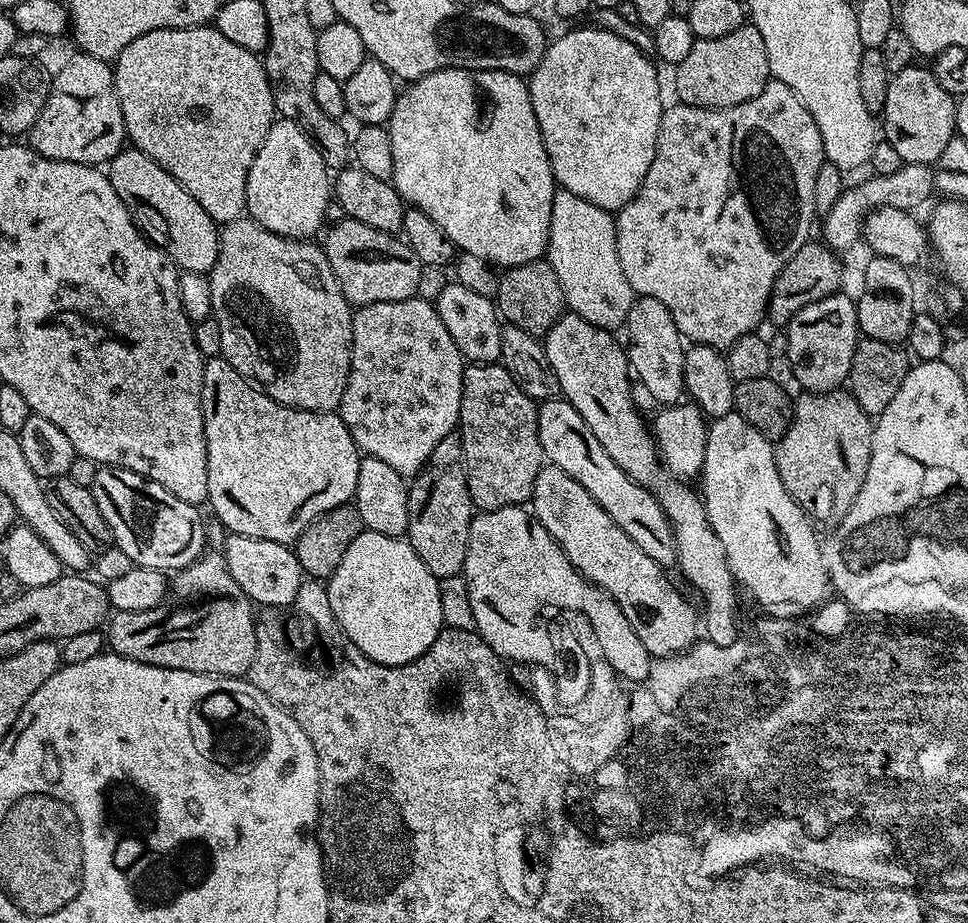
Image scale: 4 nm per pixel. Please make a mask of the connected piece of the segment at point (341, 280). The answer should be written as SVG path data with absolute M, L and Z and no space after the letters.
M347 218L335 221L331 227L323 233L322 247L330 262L330 270L334 270L334 278L349 304L402 302L421 291L422 265L407 240L390 232L374 230L374 226L366 226L366 222Z

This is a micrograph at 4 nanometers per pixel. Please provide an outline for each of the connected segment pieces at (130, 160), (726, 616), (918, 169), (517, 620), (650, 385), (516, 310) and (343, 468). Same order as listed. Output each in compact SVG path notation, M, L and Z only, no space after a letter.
M128 146L108 161L106 175L118 198L122 198L122 202L132 213L132 219L136 221L140 231L176 263L177 269L185 272L211 273L214 262L218 262L220 228L216 221L210 218L210 214L206 214L206 210L202 210L202 206L198 206L198 202L190 198L188 191L174 177L166 174L162 166L158 166L158 162L154 162L146 153Z
M677 529L676 555L677 569L680 568L683 576L700 592L704 600L702 608L702 630L717 649L728 649L736 643L736 612L738 610L738 587L735 576L726 562L726 554L720 539L715 532L707 529Z
M904 164L894 174L885 176L869 175L869 180L861 184L845 187L844 193L834 202L829 212L823 213L824 237L826 244L837 254L848 252L862 240L862 225L864 217L875 208L902 208L916 210L919 204L924 204L937 191L936 173L926 164Z
M506 506L489 512L477 511L470 522L470 538L466 546L466 562L463 578L470 598L470 610L474 614L474 628L480 637L505 661L525 666L536 665L536 612L544 608L544 604L564 604L564 608L573 611L584 608L587 627L594 630L594 638L598 638L598 646L610 662L617 676L624 682L639 682L650 674L650 666L654 657L648 653L646 646L634 634L634 626L626 619L626 614L596 584L591 584L582 573L566 558L562 546L550 538L546 526L538 522L535 515L524 506Z
M641 296L633 299L632 309L628 315L626 333L632 345L627 345L628 362L635 379L657 400L657 405L675 404L685 395L684 390L684 354L686 341L680 335L670 310L657 302L655 298Z
M541 258L534 262L526 262L522 266L503 269L499 273L499 277L500 281L494 303L499 312L499 317L505 325L521 328L529 332L531 336L543 338L548 335L548 331L552 329L554 322L558 322L561 316L565 315L566 305L562 294L562 282L558 282L558 274L554 274L554 270L548 265L547 259Z
M221 355L205 359L202 398L208 471L206 504L212 507L213 514L225 524L223 527L229 533L291 545L320 515L355 497L362 453L336 412L303 412L300 408L287 408L249 383Z

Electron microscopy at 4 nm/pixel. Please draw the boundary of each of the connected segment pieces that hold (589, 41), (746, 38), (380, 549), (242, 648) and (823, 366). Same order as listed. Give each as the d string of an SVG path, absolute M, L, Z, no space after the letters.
M595 26L588 28L576 28L573 32L568 32L565 36L560 36L557 40L553 39L544 51L542 62L530 74L527 81L530 102L534 106L534 118L538 118L538 126L542 134L542 142L546 146L546 154L550 158L552 173L556 179L557 185L563 191L570 194L578 194L578 198L586 198L586 202L594 202L594 206L602 206L602 210L613 214L620 211L638 194L642 186L642 178L646 178L646 170L650 170L650 162L654 162L654 150L658 142L658 126L664 113L665 101L660 101L660 80L656 77L656 68L652 65L653 61L638 50L626 38L618 38L618 34L607 32Z
M750 22L723 38L696 39L690 54L675 65L674 72L679 103L699 108L729 108L750 102L762 94L772 74L766 58L766 42L762 42L762 34Z
M363 530L358 534L357 538L354 539L354 542L351 542L350 546L347 547L346 554L342 555L342 562L338 563L338 568L334 570L332 576L327 578L326 587L328 589L328 597L330 598L330 610L334 614L336 624L340 627L344 639L348 640L354 646L358 646L358 650L361 654L363 654L366 659L373 660L375 664L381 664L387 668L400 668L404 664L414 662L422 654L426 654L426 650L430 650L430 646L434 646L438 634L444 631L446 627L444 615L442 614L440 581L436 579L434 574L430 574L430 570L426 570L426 562L422 562L422 558L418 558L418 554L408 544L407 539Z
M205 551L190 566L180 569L170 580L170 595L165 603L150 610L116 612L106 624L106 644L117 656L159 668L190 670L207 676L248 676L256 653L257 613L244 591L230 576L223 551Z
M835 294L802 307L786 325L788 331L788 364L796 380L808 392L832 394L851 374L855 346L862 339L858 326L856 301L850 295Z

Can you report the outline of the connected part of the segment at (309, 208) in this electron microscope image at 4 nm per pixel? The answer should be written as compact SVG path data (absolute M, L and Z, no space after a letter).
M283 118L273 120L262 146L258 146L258 154L254 154L254 162L246 178L244 206L247 215L274 234L291 240L306 240L315 237L315 232L319 233L325 227L329 199L330 170L322 162L322 154L318 154L312 139L294 122Z

